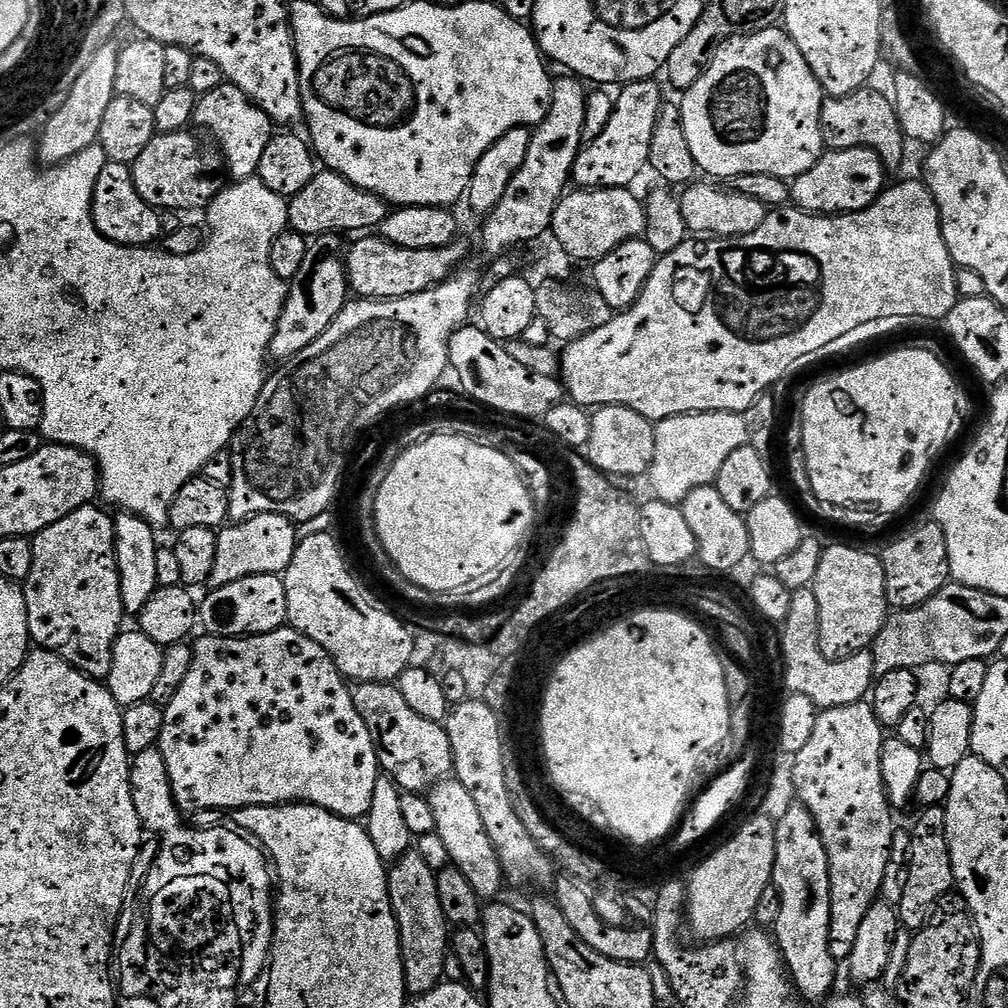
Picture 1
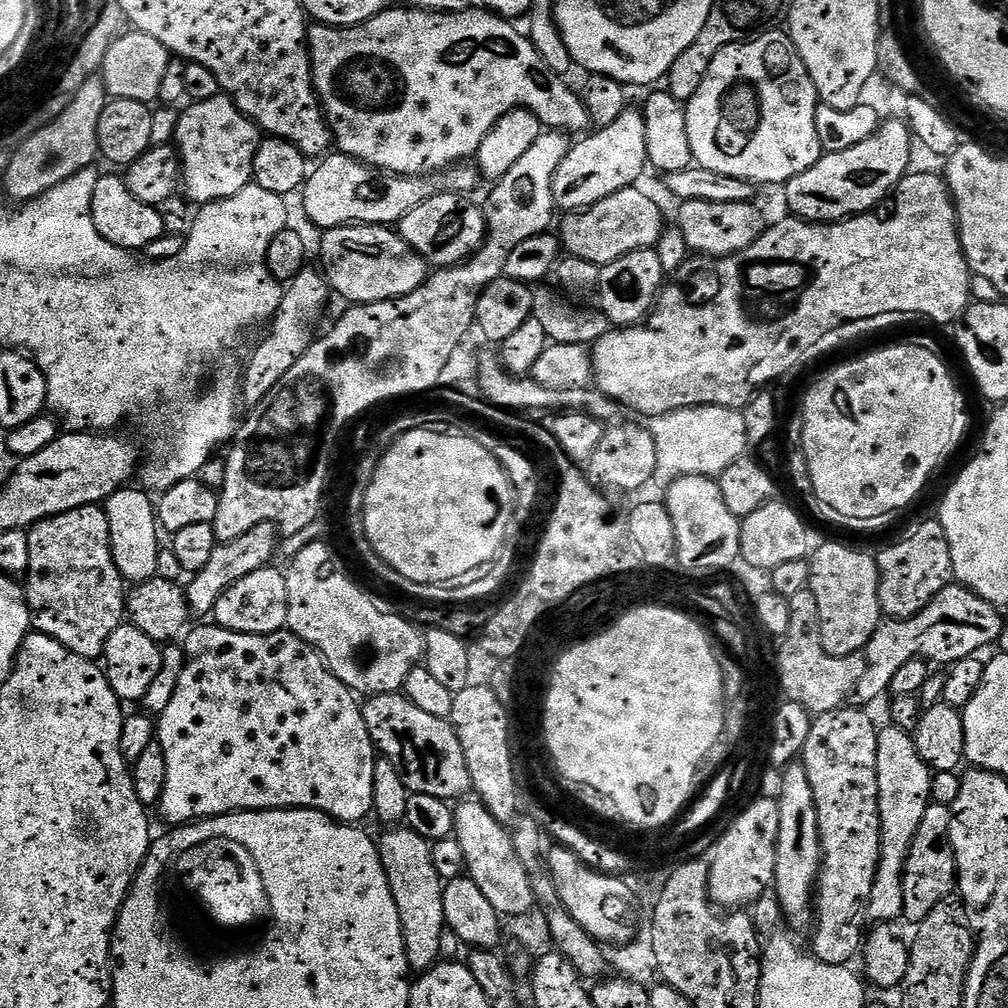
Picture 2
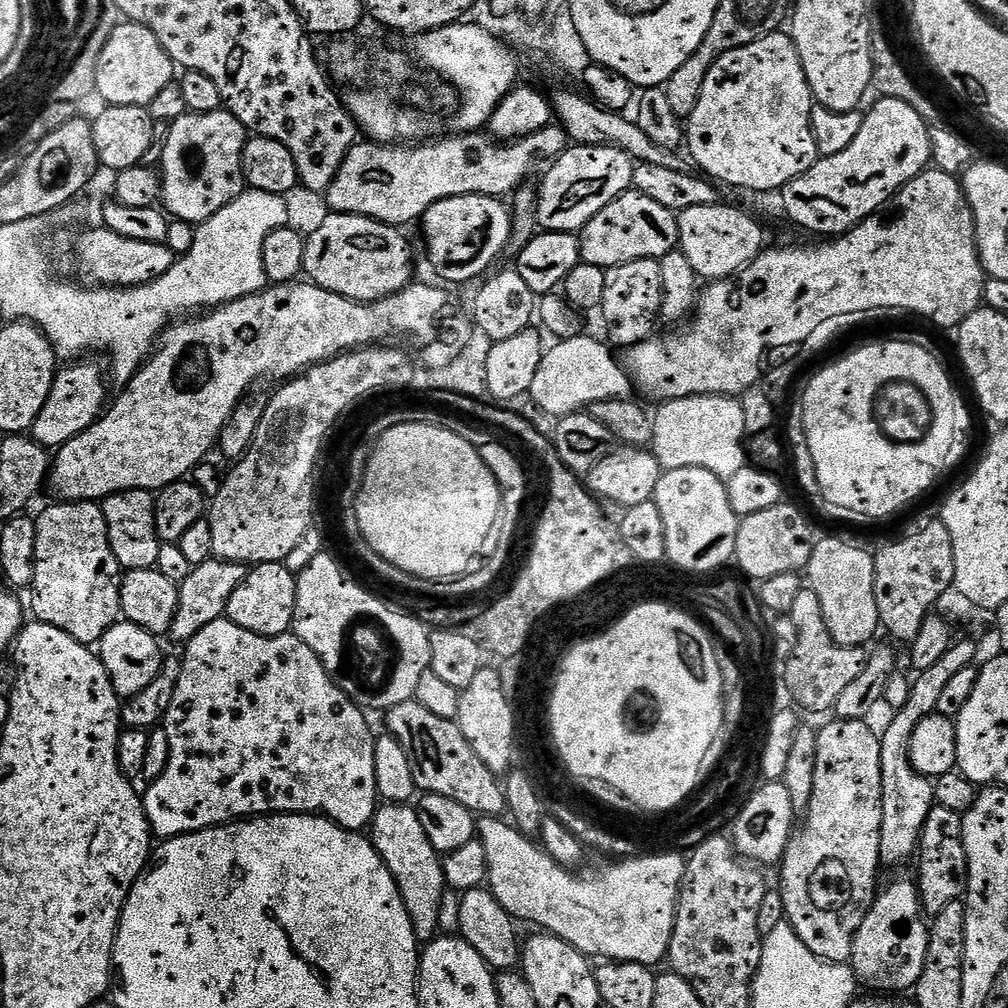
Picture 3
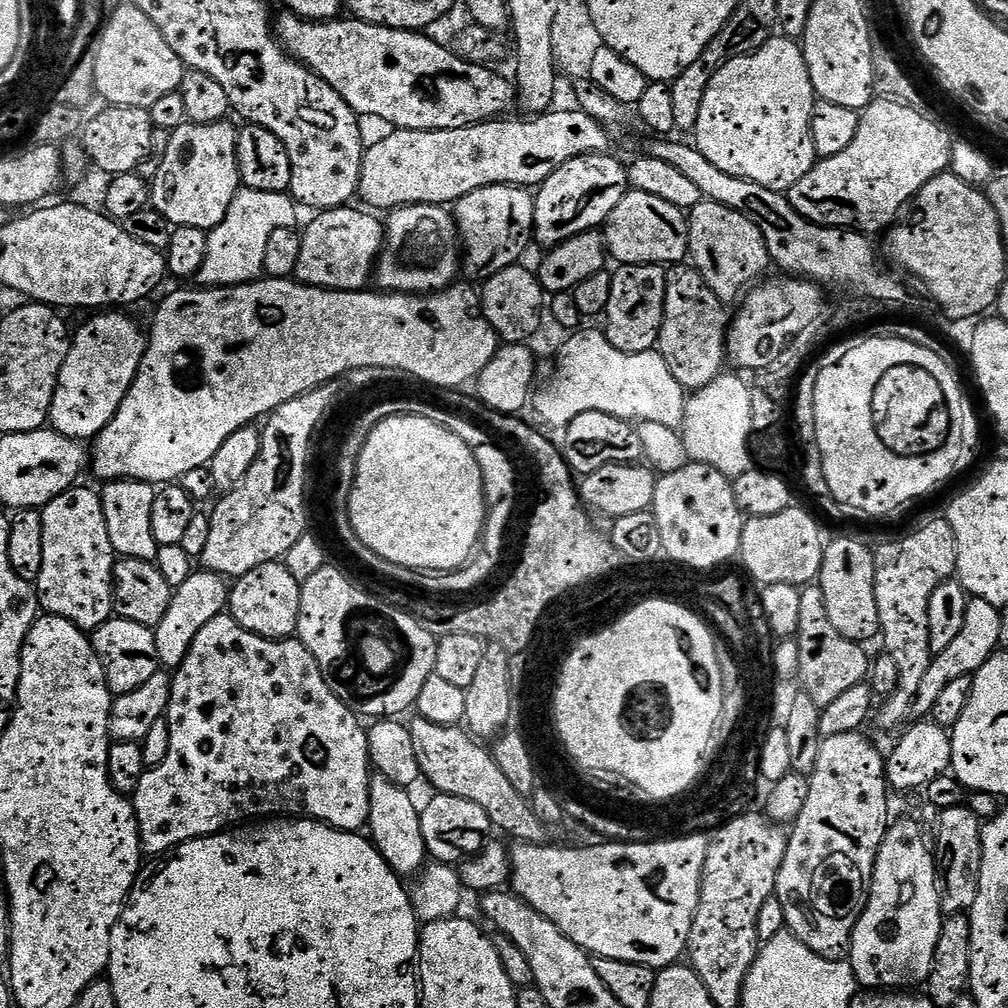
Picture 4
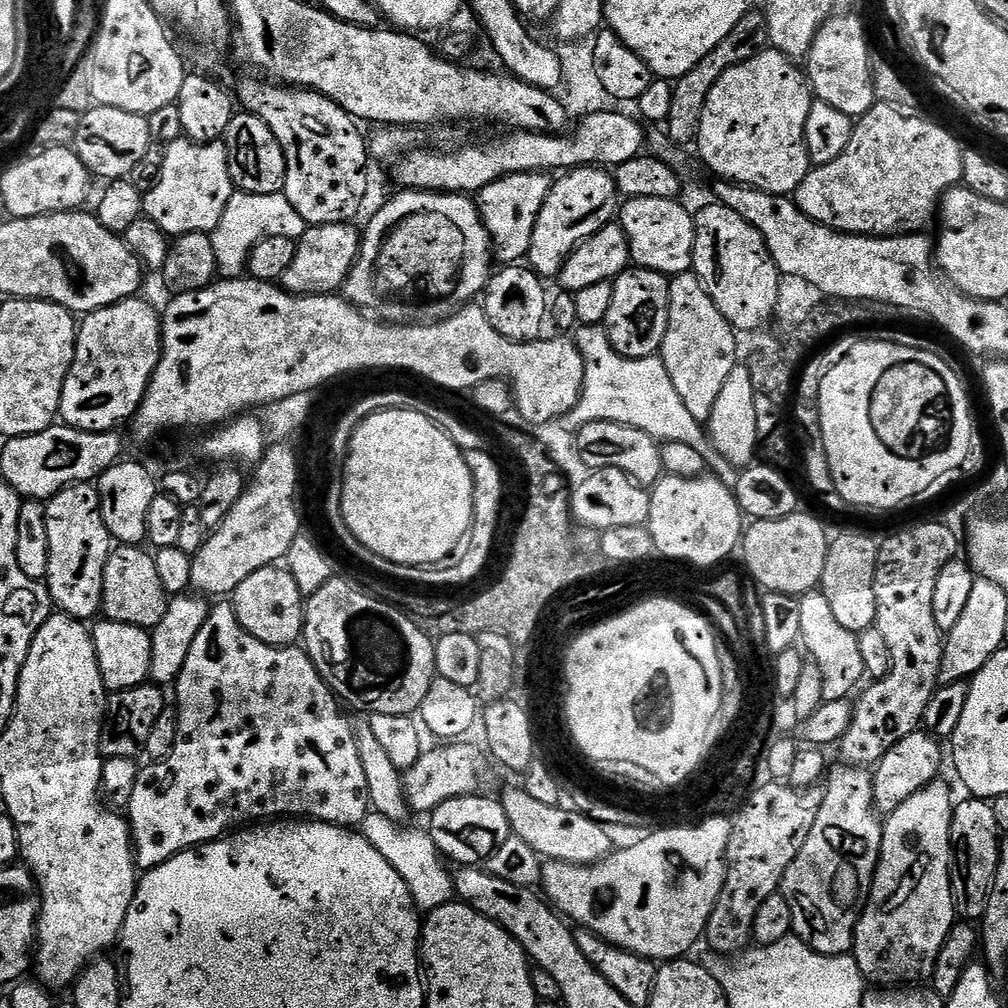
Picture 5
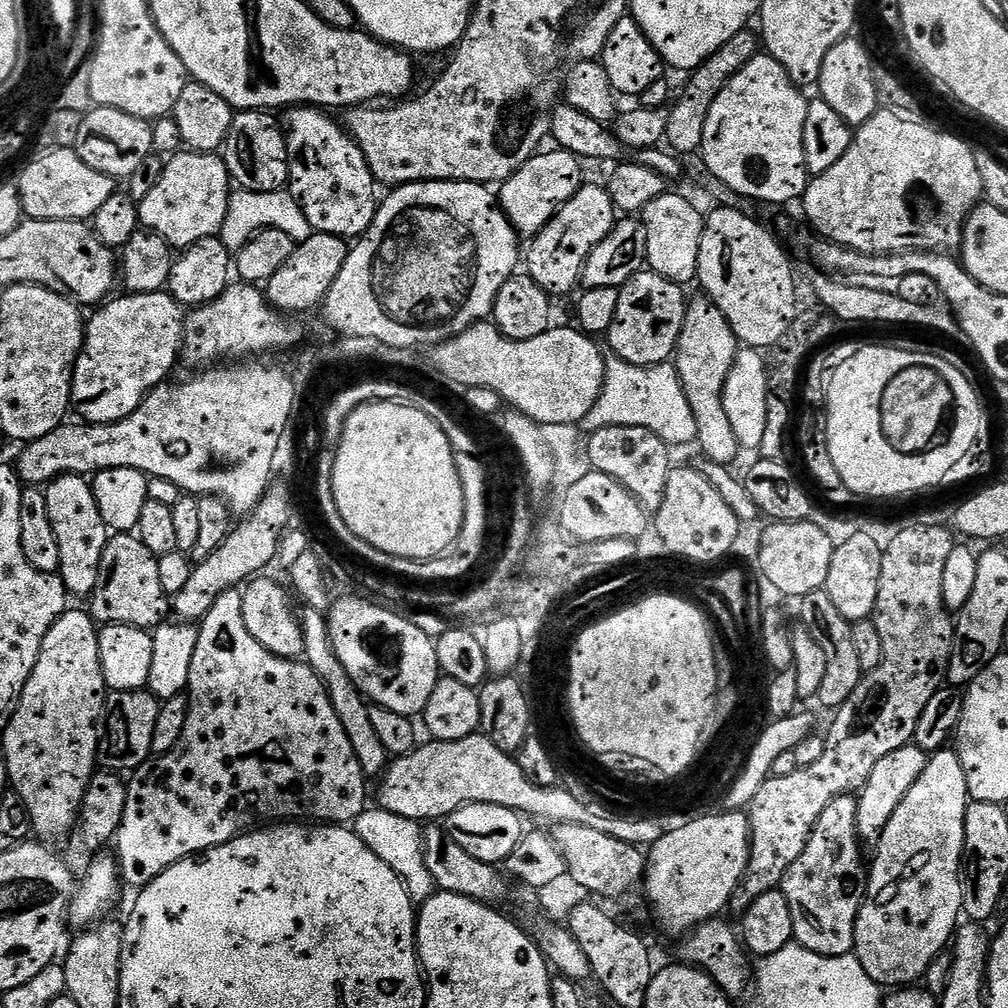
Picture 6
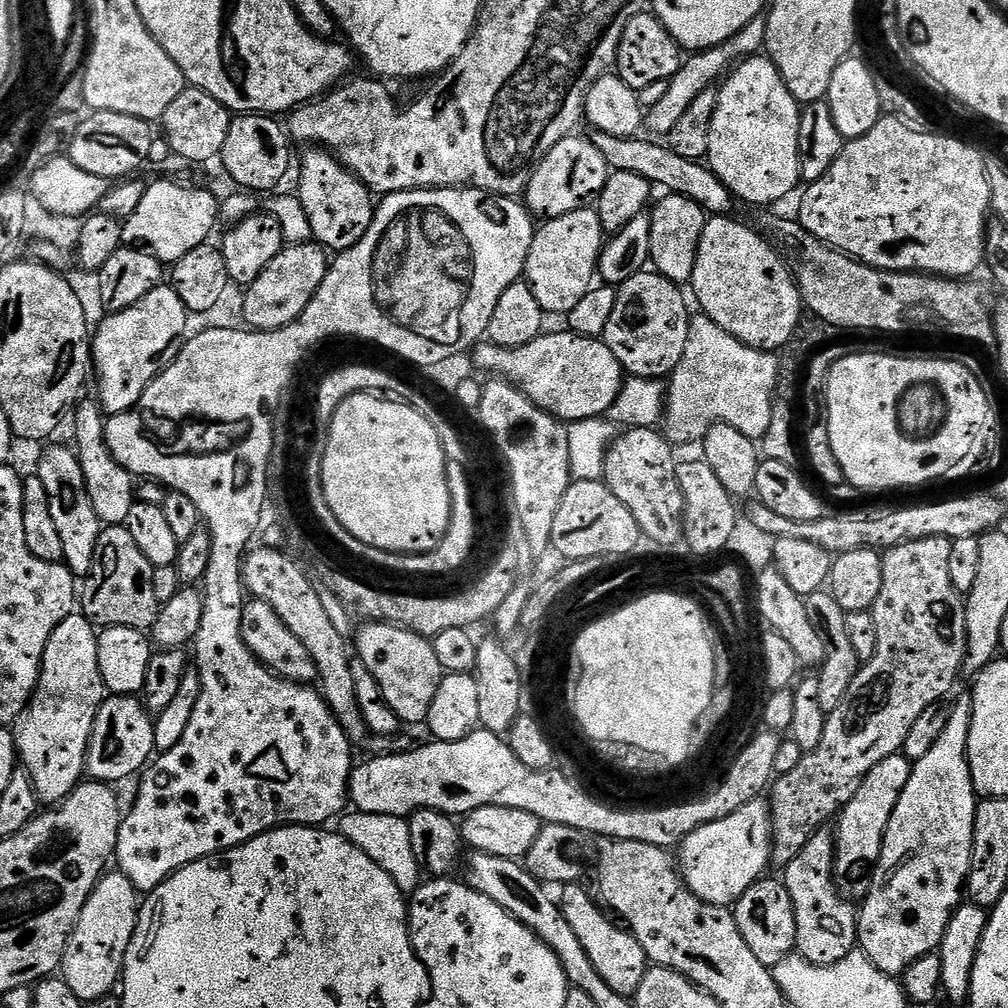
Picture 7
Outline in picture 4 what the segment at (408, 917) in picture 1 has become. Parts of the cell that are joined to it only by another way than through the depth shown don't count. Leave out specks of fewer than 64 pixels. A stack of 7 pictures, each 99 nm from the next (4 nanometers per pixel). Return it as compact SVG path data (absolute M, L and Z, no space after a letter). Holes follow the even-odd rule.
M376 774L370 779L370 814L366 828L384 861L401 878L415 877L429 859L428 847L422 838L420 808L412 801L412 795L409 789L390 782L385 776Z

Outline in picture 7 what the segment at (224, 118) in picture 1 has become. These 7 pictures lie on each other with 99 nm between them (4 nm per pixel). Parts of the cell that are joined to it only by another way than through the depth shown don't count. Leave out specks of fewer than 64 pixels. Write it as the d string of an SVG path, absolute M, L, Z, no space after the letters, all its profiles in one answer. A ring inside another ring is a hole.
M156 180L145 187L138 210L123 221L122 227L125 245L153 252L161 264L171 266L178 258L190 254L190 250L209 243L211 236L208 235L218 228L218 200L204 188L187 188L172 180Z

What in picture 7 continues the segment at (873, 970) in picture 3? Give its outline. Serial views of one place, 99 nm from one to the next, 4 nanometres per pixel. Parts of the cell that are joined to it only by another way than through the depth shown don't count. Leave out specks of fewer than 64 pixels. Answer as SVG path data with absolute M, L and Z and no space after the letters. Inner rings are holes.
M964 694L956 700L956 704L953 703L950 707L950 718L946 722L946 730L942 730L942 735L938 737L938 742L934 742L934 750L930 750L930 754L926 754L926 758L915 761L912 765L912 773L910 774L910 782L906 782L906 790L902 790L902 798L898 798L898 806L894 806L894 814L890 814L890 822L886 826L884 831L884 841L882 842L882 850L880 851L880 861L876 863L876 869L872 871L872 881L870 882L870 890L865 894L862 903L858 908L858 919L856 921L856 938L858 941L859 951L866 954L866 958L870 958L870 962L874 962L874 966L878 966L878 970L882 970L882 974L893 978L903 977L906 969L909 968L914 962L918 962L918 958L922 958L926 954L937 951L942 942L942 934L946 934L946 926L950 922L950 918L956 912L957 908L960 907L962 903L962 893L966 888L966 881L968 878L968 871L972 869L972 839L974 838L974 818L976 817L976 806L978 803L978 797L974 786L972 785L972 775L968 769L968 739L970 738L970 718L972 717L972 698L971 695Z

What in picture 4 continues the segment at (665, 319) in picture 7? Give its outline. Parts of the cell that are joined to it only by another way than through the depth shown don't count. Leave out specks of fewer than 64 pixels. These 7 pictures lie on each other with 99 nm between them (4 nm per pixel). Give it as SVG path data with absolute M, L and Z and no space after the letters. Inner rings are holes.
M622 264L612 272L606 333L615 350L624 351L627 355L638 354L659 345L666 306L667 277L667 271L659 264Z

